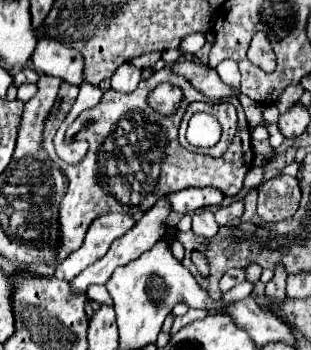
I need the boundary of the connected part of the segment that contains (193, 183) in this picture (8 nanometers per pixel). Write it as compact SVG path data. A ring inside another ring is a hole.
M168 66L162 68L160 72L152 74L148 80L142 80L140 86L130 92L130 94L120 94L116 90L108 90L104 92L102 96L102 102L92 108L94 110L94 124L92 124L92 140L90 142L90 148L86 152L86 168L62 168L64 174L68 176L68 192L62 200L62 206L60 206L60 250L58 250L58 260L52 264L52 266L26 266L22 264L28 272L34 272L38 276L52 276L56 266L72 252L72 250L78 250L82 246L82 240L84 240L84 234L88 230L88 226L108 214L108 212L120 212L120 214L130 214L130 216L136 216L140 212L146 212L150 210L150 200L156 200L156 198L162 198L162 196L168 196L170 192L176 192L176 190L184 190L184 188L206 188L206 186L212 186L216 190L220 190L224 196L238 196L242 186L244 186L244 178L252 166L252 160L254 160L254 152L252 152L252 144L250 144L250 130L248 130L248 122L246 122L246 116L242 112L242 106L236 98L230 98L230 102L236 106L238 110L238 118L240 118L240 130L236 132L228 152L222 156L222 158L212 158L212 156L204 156L204 154L192 154L192 152L186 152L180 142L178 142L178 126L182 120L182 116L185 112L183 106L180 106L174 113L174 118L160 118L160 114L152 114L152 110L148 110L144 98L148 94L148 90L152 90L152 86L158 86L160 82L176 82L182 80L182 76L168 76L168 74L174 74Z

